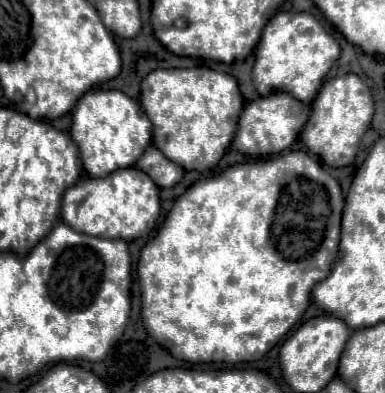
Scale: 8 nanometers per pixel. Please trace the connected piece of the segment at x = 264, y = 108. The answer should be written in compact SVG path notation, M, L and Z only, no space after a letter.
M288 92L260 96L244 106L244 112L240 114L238 120L236 136L232 140L232 148L252 156L278 154L292 146L292 142L298 138L300 130L304 128L304 122L308 122L308 114L310 114L310 106L292 98Z

